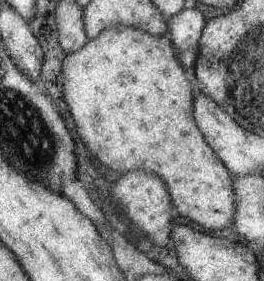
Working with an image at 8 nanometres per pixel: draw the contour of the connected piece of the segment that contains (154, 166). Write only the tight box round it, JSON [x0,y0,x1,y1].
[62,25,236,230]

